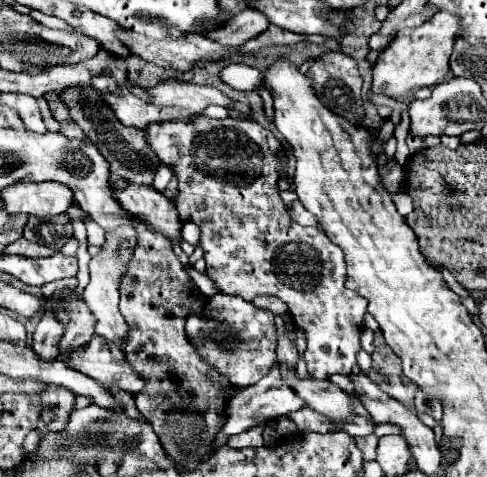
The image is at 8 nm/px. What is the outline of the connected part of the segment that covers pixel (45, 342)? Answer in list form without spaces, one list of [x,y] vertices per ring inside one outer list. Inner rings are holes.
[[[46,308],[42,320],[38,322],[36,330],[34,330],[34,342],[32,342],[32,348],[34,352],[40,356],[40,358],[46,358],[46,360],[56,360],[58,358],[58,342],[64,334],[64,326],[58,324],[58,318],[56,314],[52,312],[52,308]]]

